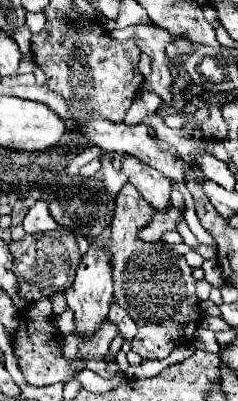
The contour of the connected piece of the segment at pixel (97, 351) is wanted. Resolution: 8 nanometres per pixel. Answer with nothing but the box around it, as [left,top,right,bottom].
[64,320,124,380]

